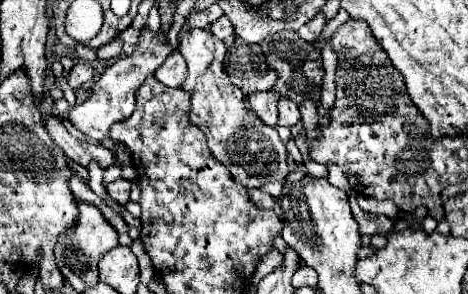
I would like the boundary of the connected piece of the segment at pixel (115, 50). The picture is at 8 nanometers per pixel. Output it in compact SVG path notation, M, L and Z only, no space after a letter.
M115 36L109 44L105 44L105 46L101 46L99 50L97 50L97 58L99 60L113 60L113 58L119 58L123 54L123 40L119 38L119 36Z

